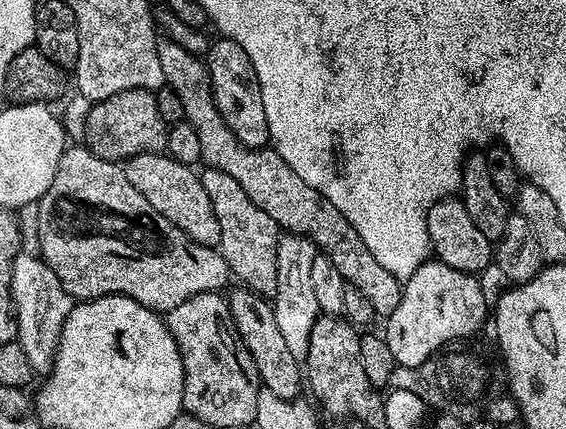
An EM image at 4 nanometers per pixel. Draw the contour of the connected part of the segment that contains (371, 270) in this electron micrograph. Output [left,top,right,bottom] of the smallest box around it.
[158,36,403,316]

